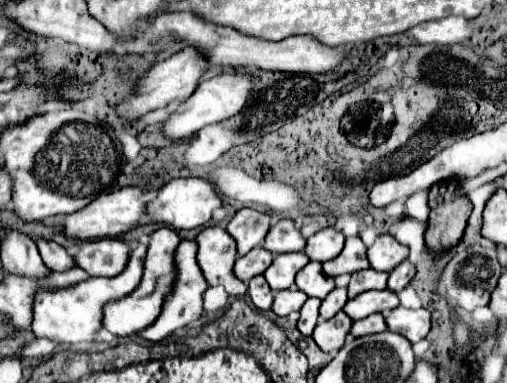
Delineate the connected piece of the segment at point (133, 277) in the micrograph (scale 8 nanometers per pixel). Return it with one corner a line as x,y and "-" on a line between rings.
139,242
131,250
125,270
113,278
87,278
75,286
67,288
39,288
33,298
33,324
31,330
35,336
51,338
63,346
93,342
93,334
101,328
101,304
121,298
137,286
141,280
141,262
145,260
145,242

